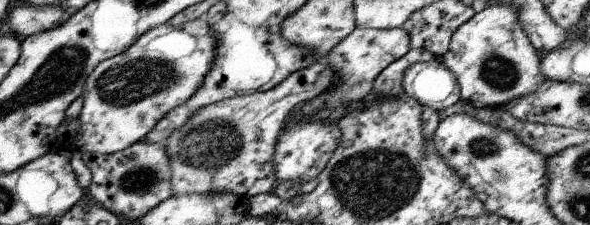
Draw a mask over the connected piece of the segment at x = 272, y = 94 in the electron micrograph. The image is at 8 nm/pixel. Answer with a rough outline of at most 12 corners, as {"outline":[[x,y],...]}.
{"outline":[[317,61],[199,108],[163,142],[172,195],[271,193],[276,137]]}

